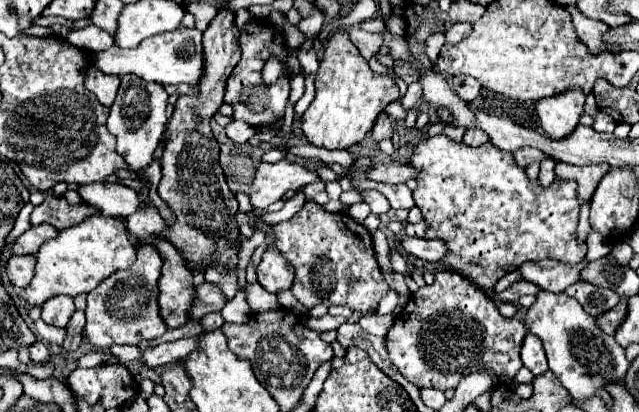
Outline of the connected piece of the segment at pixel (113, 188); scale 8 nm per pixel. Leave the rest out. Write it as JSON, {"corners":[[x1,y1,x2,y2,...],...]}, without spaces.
{"corners":[[110,182,80,186,78,194,88,204,98,208,104,216,124,216,126,218,132,212,140,210,142,206,140,194,136,190,128,186,120,186,120,184,110,184]]}

